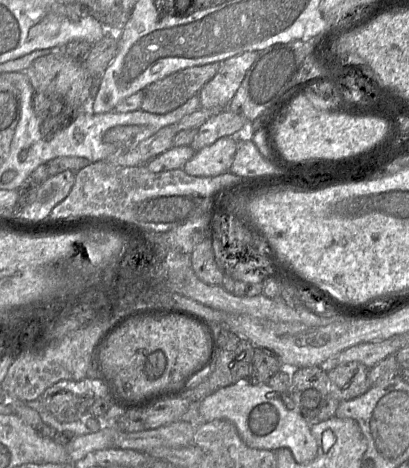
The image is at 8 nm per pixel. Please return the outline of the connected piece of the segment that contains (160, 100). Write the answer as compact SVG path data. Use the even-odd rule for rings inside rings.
M221 62L189 67L174 72L142 90L140 110L165 114L197 95L221 68Z

